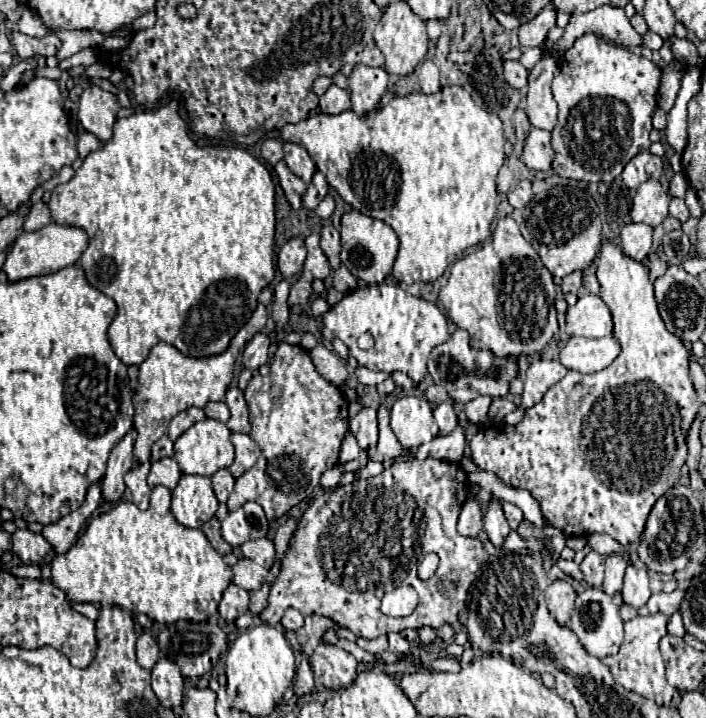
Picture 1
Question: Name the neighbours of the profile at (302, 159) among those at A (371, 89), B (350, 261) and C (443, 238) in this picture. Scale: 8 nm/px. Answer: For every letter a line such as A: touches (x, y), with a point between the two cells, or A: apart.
A: apart
B: apart
C: touches (306, 151)

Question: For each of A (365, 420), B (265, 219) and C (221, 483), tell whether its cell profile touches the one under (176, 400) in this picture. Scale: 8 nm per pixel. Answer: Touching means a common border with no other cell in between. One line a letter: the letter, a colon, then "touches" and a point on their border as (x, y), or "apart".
A: apart
B: touches (202, 356)
C: apart

